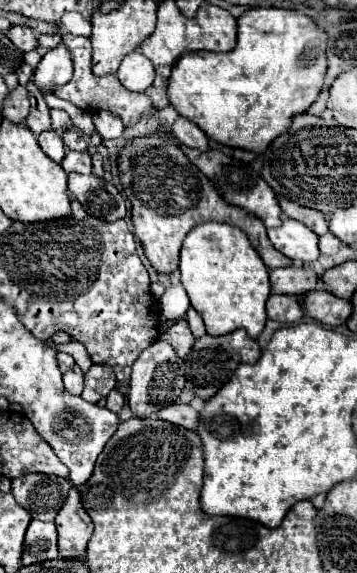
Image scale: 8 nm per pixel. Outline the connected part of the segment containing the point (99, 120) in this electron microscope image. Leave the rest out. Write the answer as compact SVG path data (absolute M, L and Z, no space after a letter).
M98 111L92 115L92 119L94 119L94 125L102 139L118 139L118 137L122 137L122 133L126 129L122 119L112 115L110 111Z

